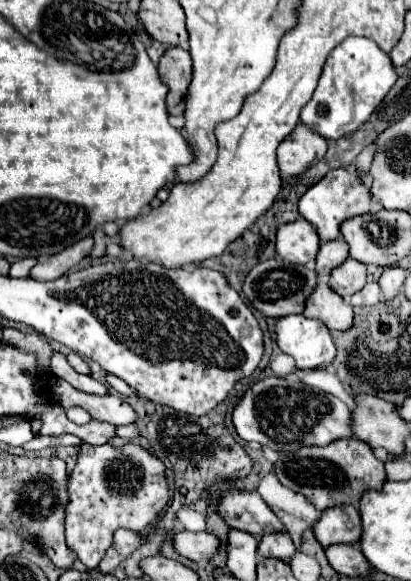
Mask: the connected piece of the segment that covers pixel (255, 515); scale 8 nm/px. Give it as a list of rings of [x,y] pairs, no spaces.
[[[229,491],[219,501],[219,515],[229,527],[247,531],[257,539],[273,531],[285,531],[285,525],[257,491]]]

